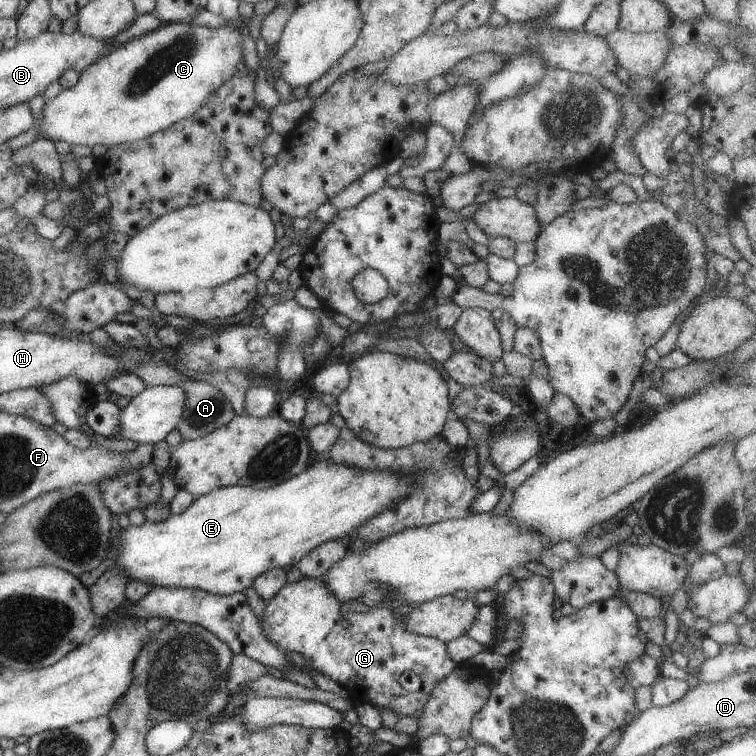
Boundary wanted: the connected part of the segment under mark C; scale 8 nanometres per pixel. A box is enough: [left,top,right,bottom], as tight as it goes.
[33,22,243,147]

